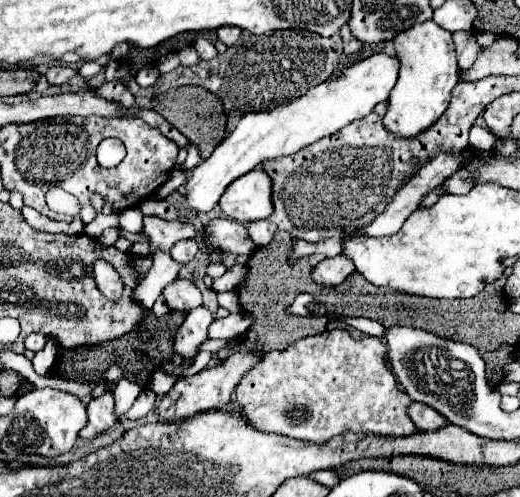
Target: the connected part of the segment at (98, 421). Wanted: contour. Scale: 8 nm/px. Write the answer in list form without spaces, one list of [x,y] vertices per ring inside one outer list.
[[[107,392],[103,396],[91,398],[87,402],[87,414],[89,414],[89,420],[87,420],[85,428],[81,428],[81,432],[79,432],[79,436],[83,440],[93,438],[95,434],[111,428],[117,422],[117,418],[113,414],[113,394]]]

